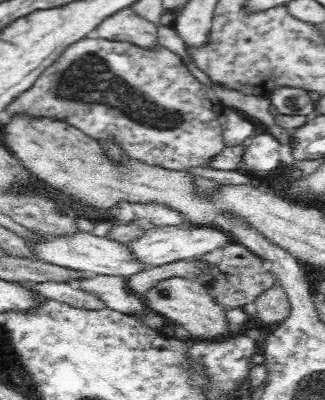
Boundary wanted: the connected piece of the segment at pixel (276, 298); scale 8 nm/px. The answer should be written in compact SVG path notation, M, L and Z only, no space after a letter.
M281 285L265 290L256 298L254 305L256 316L265 324L281 323L290 314L290 302Z

